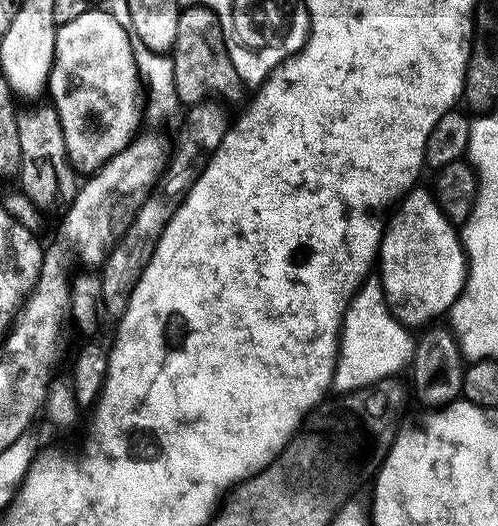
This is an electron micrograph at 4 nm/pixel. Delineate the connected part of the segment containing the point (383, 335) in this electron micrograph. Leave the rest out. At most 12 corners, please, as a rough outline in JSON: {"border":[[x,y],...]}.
{"border":[[363,281],[343,316],[334,391],[370,389],[412,363],[416,341]]}

